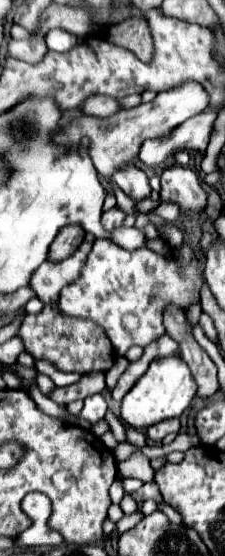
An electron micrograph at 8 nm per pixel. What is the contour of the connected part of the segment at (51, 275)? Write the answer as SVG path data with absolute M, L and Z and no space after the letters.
M83 242L73 256L69 256L63 262L51 264L51 262L43 262L43 266L39 266L39 270L35 270L33 278L31 278L31 288L35 290L37 298L41 302L57 302L59 298L59 290L67 284L71 284L81 268L83 262L87 258L87 254L91 252L91 242Z

